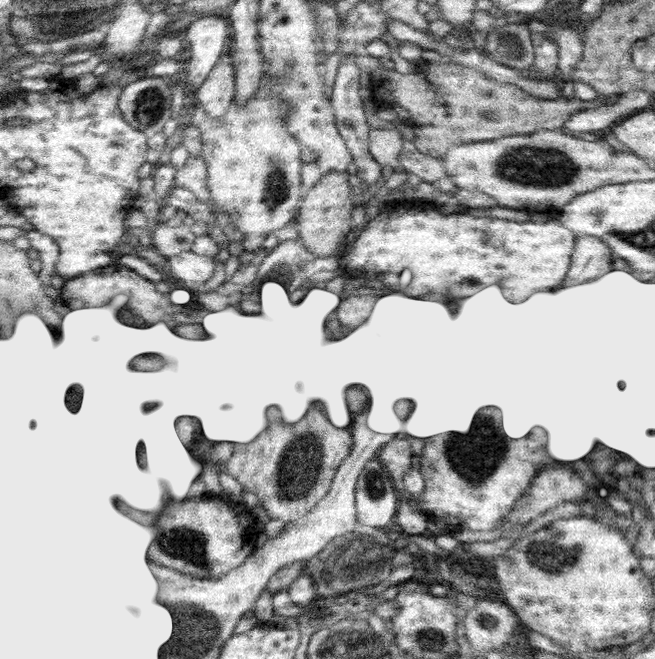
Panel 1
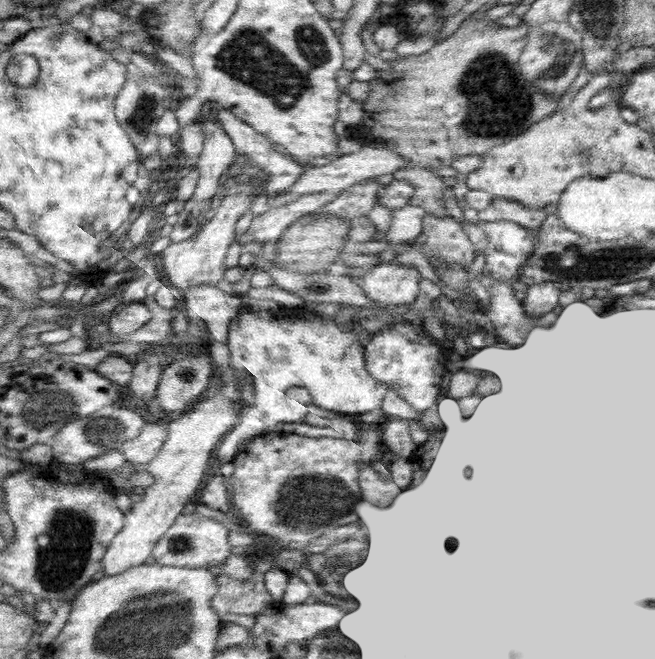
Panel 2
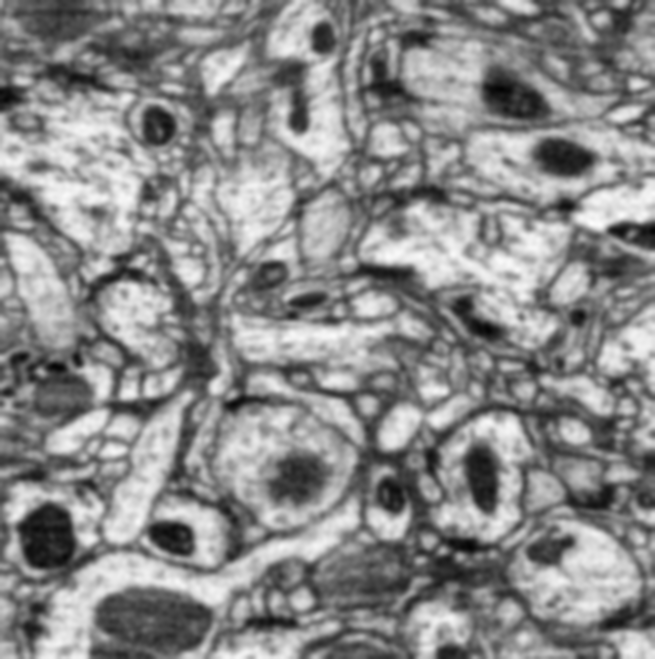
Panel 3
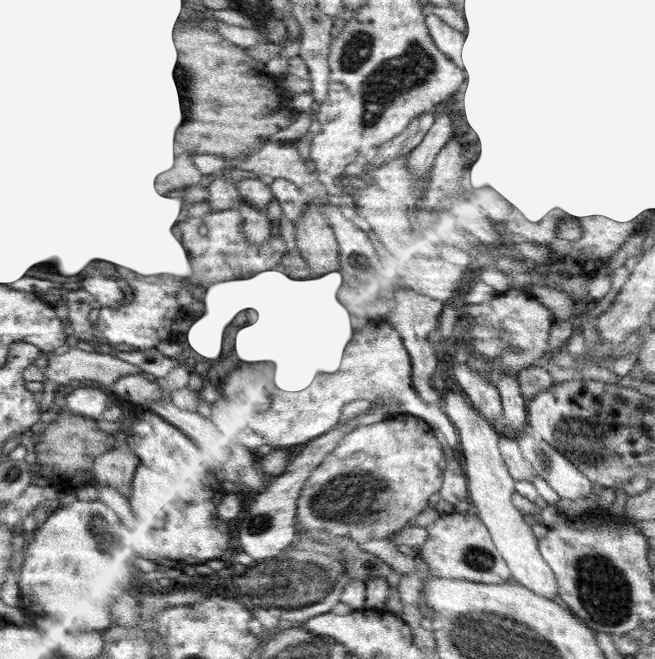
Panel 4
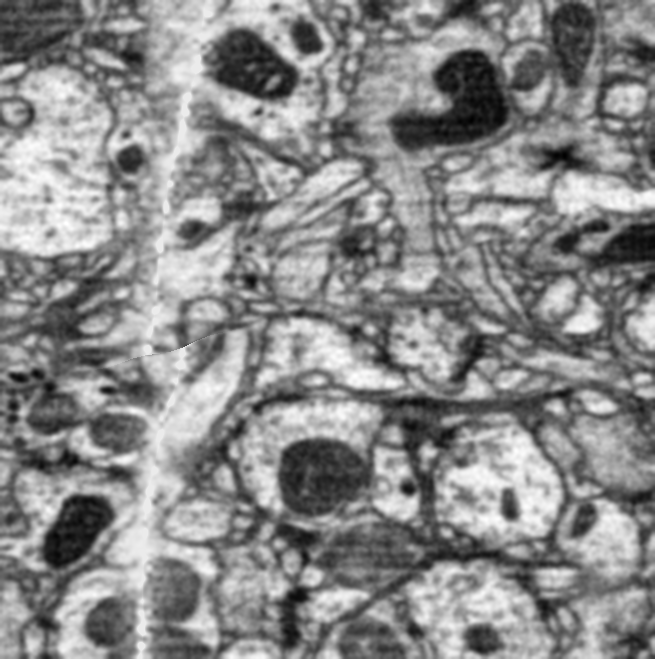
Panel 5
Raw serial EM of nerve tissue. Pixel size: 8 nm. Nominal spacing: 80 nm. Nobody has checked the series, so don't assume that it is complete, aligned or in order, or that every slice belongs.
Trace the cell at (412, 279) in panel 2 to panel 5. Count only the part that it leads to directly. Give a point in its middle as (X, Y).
(417, 276)

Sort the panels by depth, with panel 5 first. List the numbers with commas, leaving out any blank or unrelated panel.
5, 2, 4, 3, 1

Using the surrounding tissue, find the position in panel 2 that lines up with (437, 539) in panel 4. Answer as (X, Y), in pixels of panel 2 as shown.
(226, 534)

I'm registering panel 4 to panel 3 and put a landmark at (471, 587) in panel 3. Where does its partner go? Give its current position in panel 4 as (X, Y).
(177, 598)

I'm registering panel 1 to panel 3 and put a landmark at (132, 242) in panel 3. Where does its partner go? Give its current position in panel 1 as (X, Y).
(117, 236)

